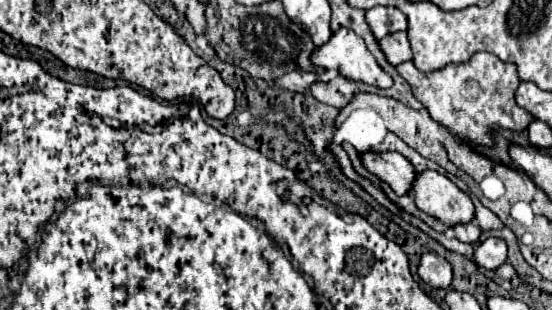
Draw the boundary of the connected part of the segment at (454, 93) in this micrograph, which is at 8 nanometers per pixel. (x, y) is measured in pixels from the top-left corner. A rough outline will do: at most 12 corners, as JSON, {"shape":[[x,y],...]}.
{"shape":[[516,66],[396,70],[430,116],[472,148],[490,128],[524,130]]}

